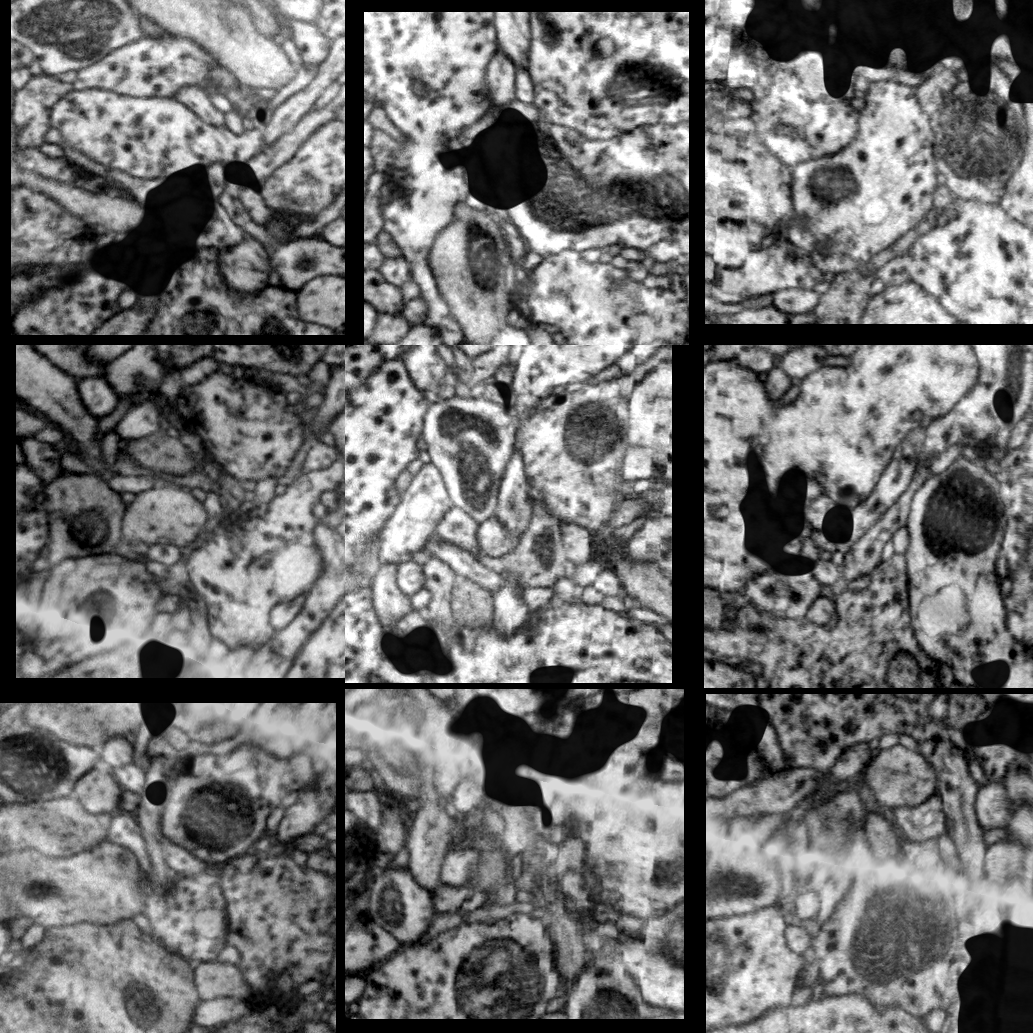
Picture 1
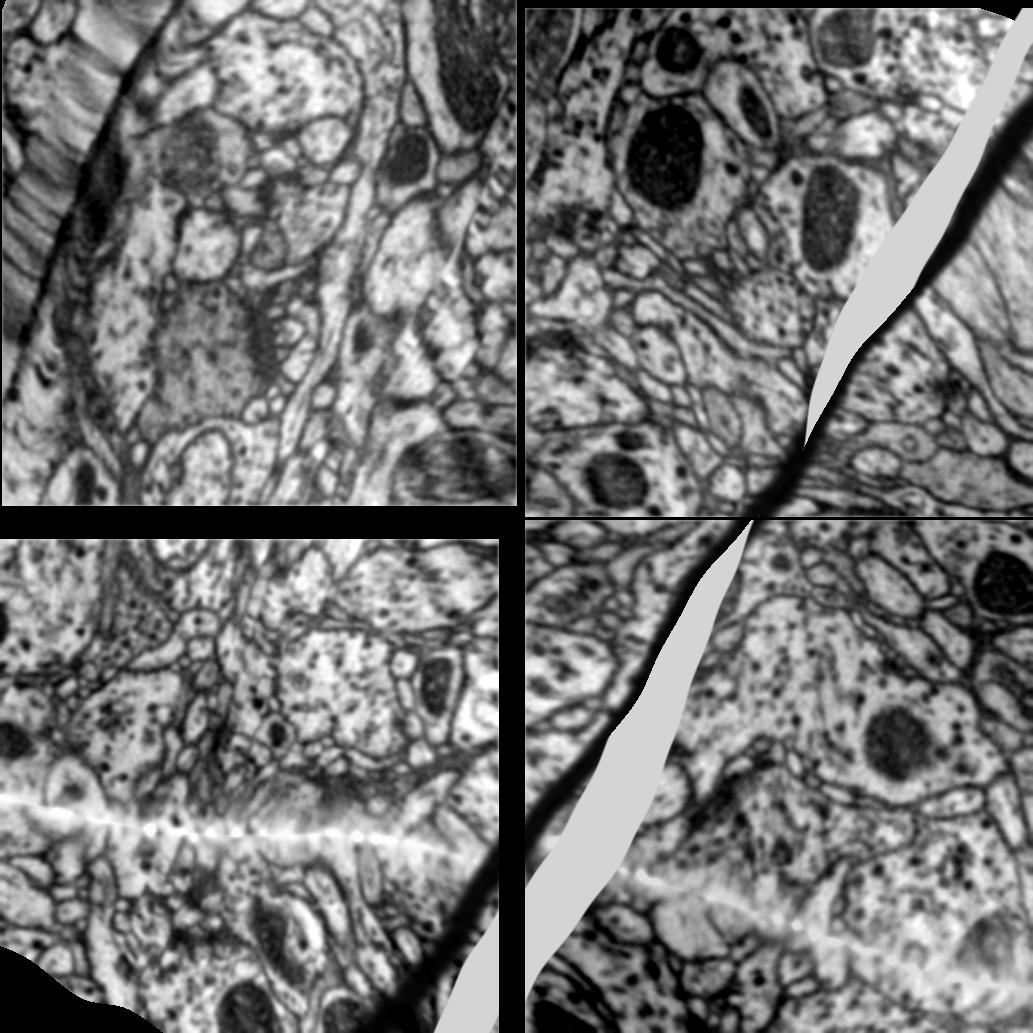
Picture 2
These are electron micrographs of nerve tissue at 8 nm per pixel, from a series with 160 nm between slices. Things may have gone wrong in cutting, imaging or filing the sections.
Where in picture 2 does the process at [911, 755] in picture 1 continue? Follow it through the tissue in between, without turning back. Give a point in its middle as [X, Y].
[324, 142]

